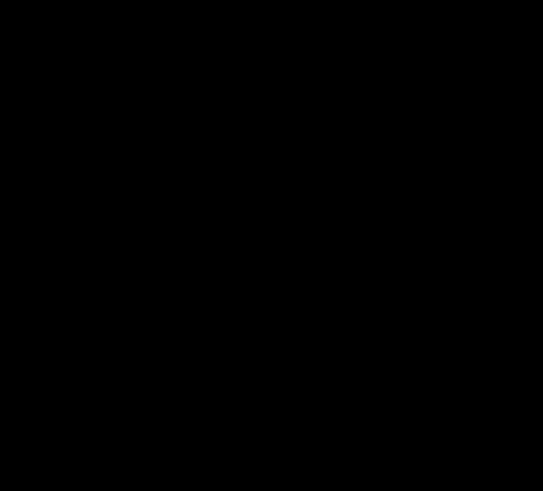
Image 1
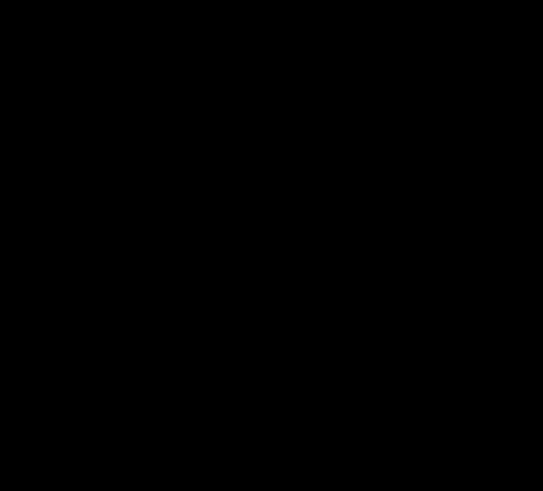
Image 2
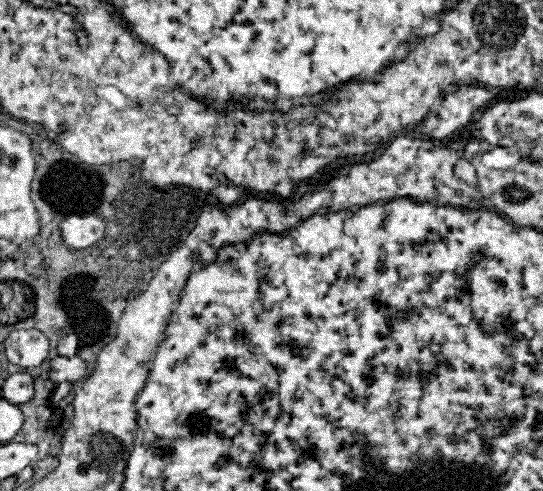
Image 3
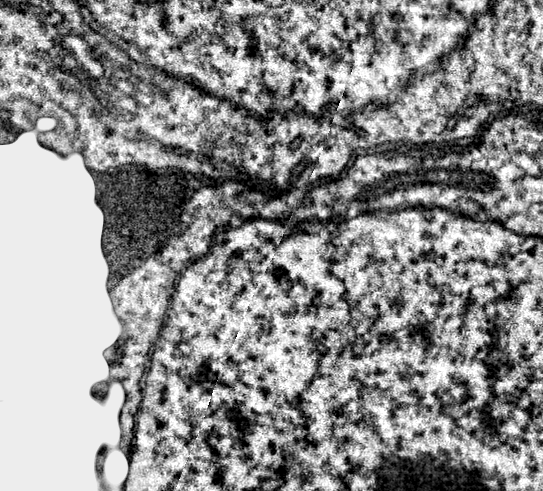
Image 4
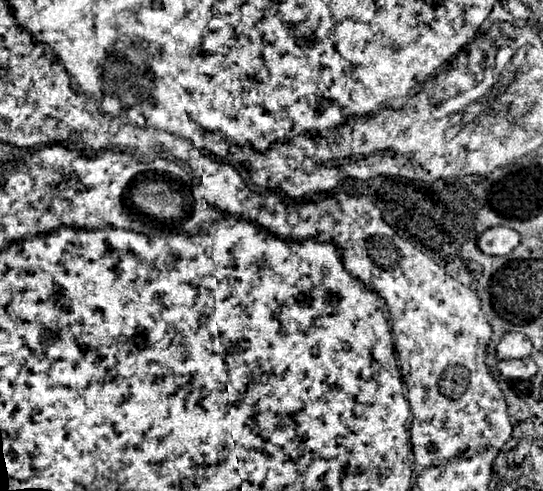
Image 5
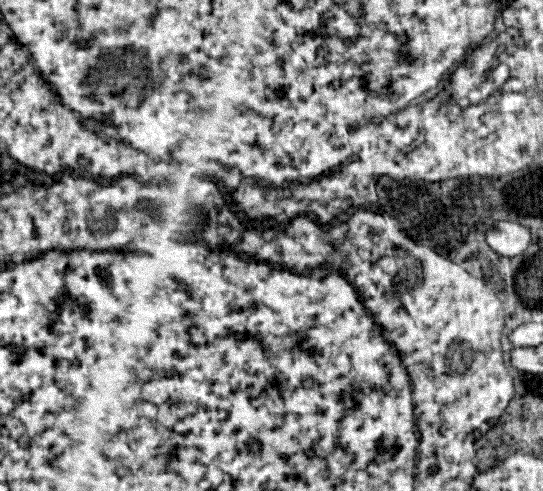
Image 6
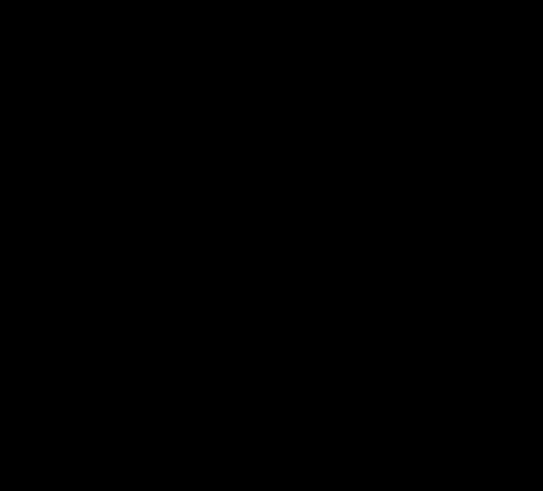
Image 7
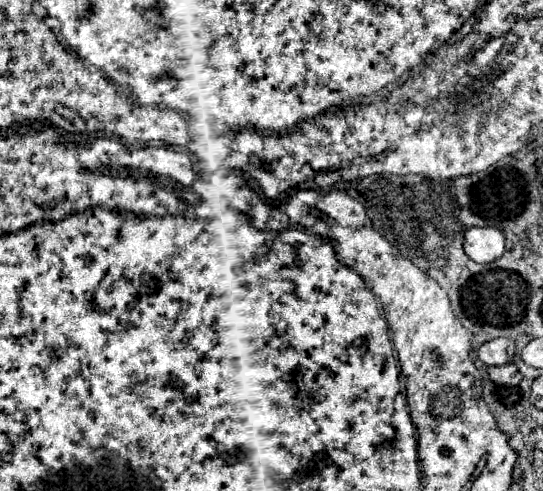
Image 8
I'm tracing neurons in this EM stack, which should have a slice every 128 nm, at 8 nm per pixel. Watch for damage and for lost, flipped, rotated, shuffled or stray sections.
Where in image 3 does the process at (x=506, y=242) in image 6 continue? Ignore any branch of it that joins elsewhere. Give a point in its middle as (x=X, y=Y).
(x=79, y=232)

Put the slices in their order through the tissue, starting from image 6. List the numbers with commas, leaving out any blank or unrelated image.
6, 5, 8, 4, 3

